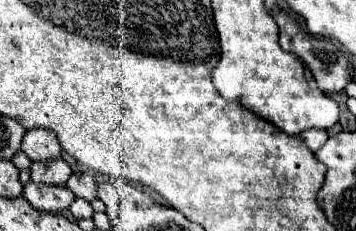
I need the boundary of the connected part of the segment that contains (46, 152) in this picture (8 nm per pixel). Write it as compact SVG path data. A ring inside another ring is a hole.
M29 129L21 141L21 151L31 161L47 161L53 157L61 157L59 139L49 129Z

